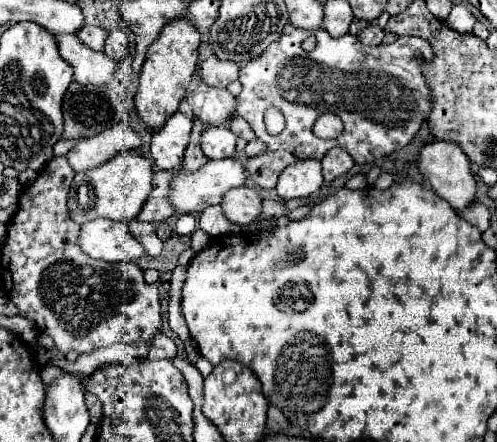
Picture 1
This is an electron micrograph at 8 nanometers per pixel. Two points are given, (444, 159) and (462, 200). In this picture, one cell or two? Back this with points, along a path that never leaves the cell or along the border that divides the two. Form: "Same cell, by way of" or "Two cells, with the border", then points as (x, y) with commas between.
Same cell, by way of (444, 182)

